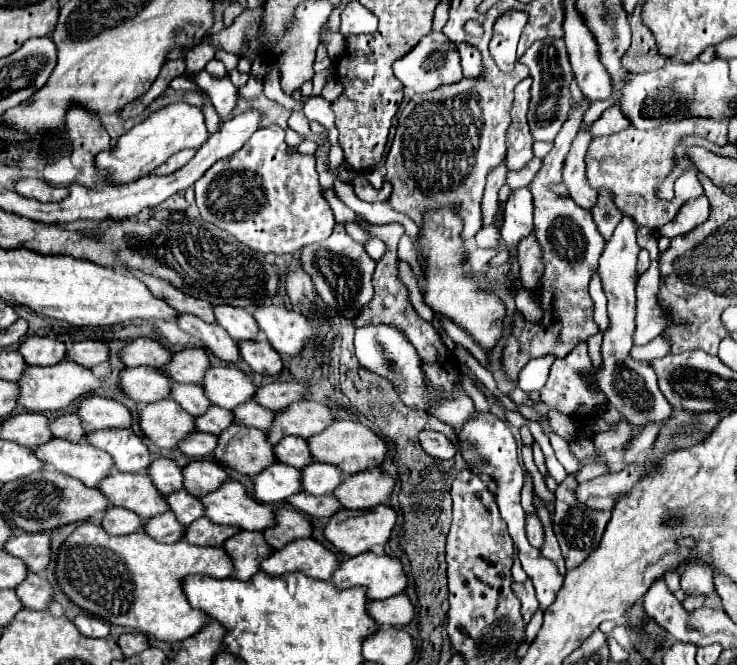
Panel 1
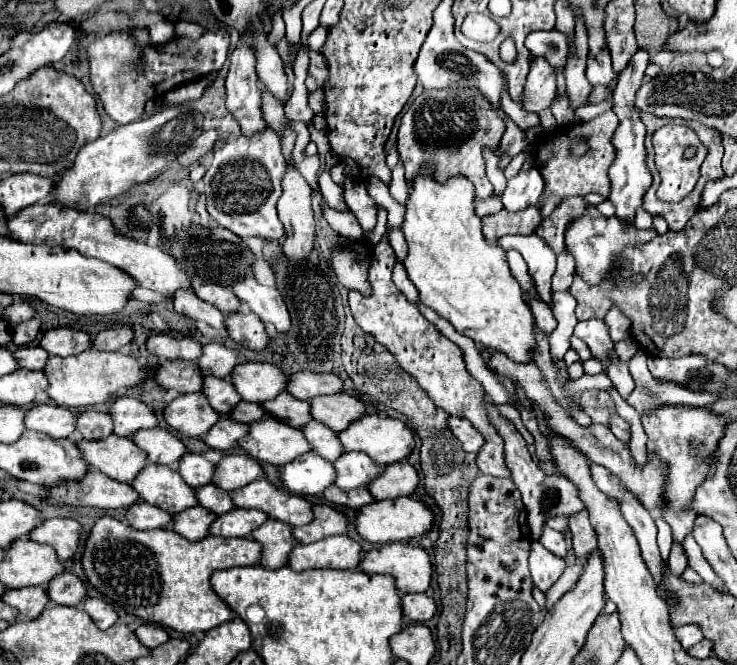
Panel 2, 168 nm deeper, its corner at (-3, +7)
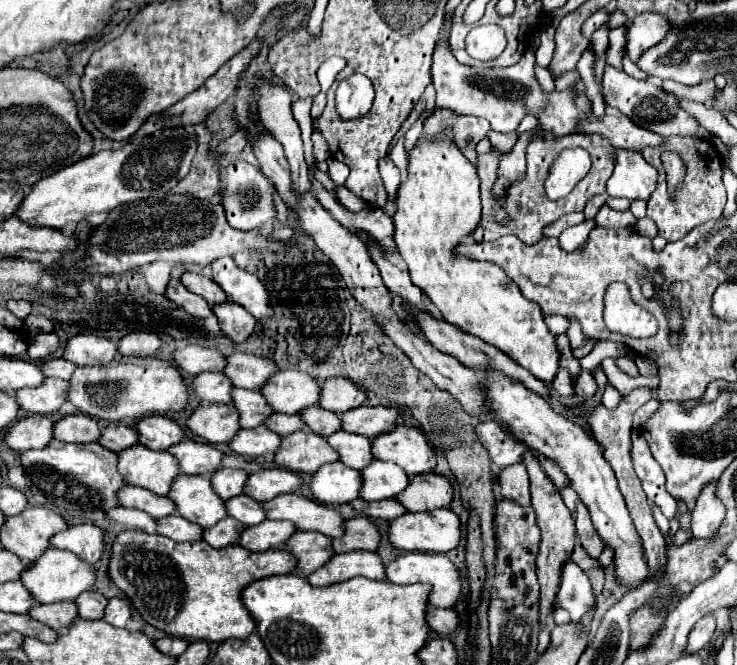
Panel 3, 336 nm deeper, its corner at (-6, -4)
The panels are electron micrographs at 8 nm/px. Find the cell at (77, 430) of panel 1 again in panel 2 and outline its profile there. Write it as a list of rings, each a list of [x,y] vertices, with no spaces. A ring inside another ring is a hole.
[[[88,408],[78,416],[78,428],[76,428],[86,440],[100,440],[114,432],[112,418],[106,412],[96,412]]]

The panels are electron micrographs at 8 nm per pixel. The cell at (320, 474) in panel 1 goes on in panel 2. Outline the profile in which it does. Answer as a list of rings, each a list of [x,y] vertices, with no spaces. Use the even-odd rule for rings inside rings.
[[[346,452],[334,462],[334,470],[338,472],[338,480],[334,480],[334,486],[350,490],[366,486],[384,470],[384,466],[372,462],[364,452]]]

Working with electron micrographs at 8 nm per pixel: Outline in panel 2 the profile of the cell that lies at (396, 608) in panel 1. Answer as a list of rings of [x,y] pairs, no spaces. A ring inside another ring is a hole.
[[[404,594],[402,596],[402,614],[410,622],[426,622],[434,616],[436,604],[428,594]]]

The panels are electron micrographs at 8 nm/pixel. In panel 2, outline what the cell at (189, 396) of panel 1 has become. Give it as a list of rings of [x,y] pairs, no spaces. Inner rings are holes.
[[[206,376],[206,380],[202,382],[202,394],[210,400],[210,406],[220,414],[230,412],[240,402],[240,396],[234,390],[232,382],[214,376]]]

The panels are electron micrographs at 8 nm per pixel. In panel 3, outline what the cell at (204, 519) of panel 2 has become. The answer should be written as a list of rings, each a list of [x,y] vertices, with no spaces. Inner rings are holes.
[[[227,517],[223,521],[219,521],[217,525],[205,529],[203,541],[207,541],[211,547],[225,547],[225,545],[233,545],[237,543],[239,535],[245,531],[247,527],[243,523],[237,523],[237,519]]]

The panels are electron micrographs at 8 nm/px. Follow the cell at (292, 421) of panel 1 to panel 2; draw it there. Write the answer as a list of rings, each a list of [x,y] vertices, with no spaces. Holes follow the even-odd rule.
[[[344,392],[330,394],[330,396],[318,396],[310,400],[310,416],[328,428],[334,428],[334,432],[342,432],[352,420],[360,418],[364,414],[364,404]]]

